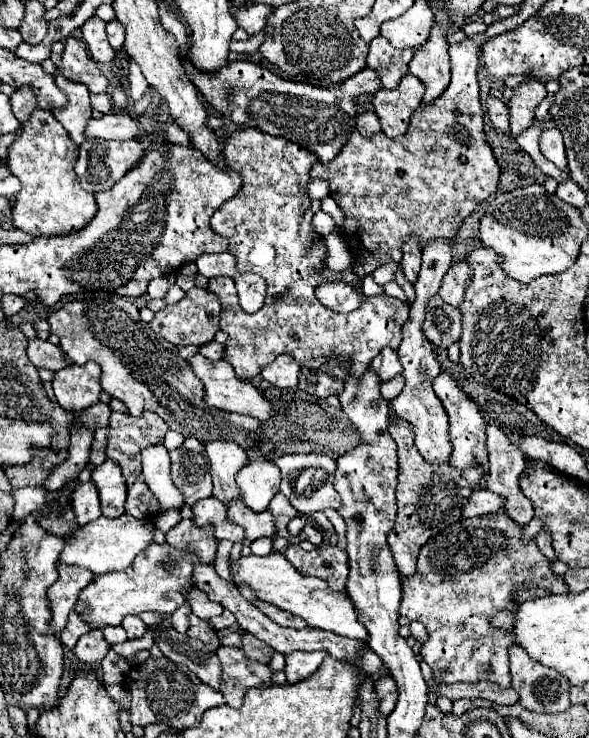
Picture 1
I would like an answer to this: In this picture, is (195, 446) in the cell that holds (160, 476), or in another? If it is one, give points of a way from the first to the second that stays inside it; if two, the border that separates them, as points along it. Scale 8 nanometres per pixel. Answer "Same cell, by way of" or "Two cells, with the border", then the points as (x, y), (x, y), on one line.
Two cells, with the border (169, 452), (169, 456), (171, 459), (171, 476), (173, 482), (182, 490), (182, 493), (185, 497), (185, 504)

